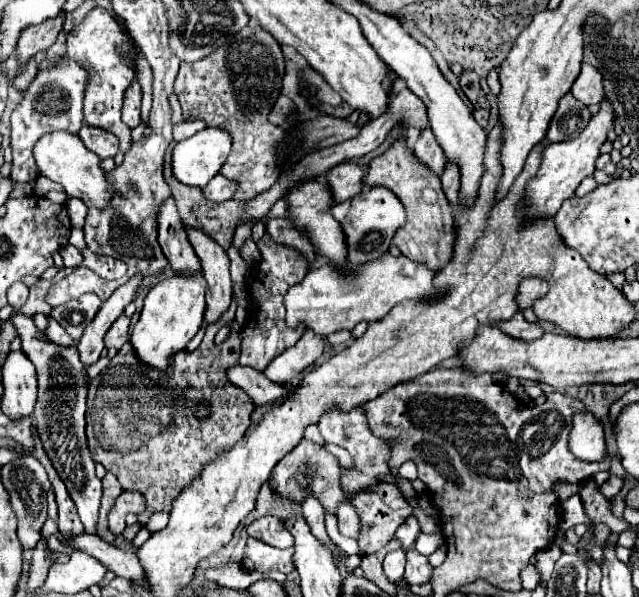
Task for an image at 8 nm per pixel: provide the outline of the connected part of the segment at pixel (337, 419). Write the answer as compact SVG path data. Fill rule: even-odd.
M353 408L351 412L339 412L339 410L327 412L321 418L321 422L319 422L319 432L323 434L323 438L327 442L333 442L337 446L345 446L355 458L355 470L345 470L343 468L343 476L341 476L343 490L347 494L353 494L353 492L359 492L361 488L377 484L377 476L379 474L389 474L387 458L389 458L389 450L391 450L393 444L385 442L385 440L377 440L371 434L371 430L367 426L367 420L365 420L365 414L363 414L361 408Z

